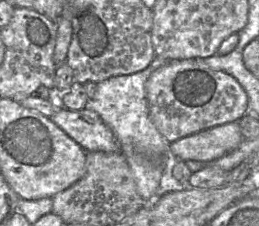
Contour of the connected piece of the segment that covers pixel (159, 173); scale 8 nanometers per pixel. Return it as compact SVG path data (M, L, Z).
M155 56L145 69L130 75L118 75L97 83L96 91L87 106L95 111L103 122L111 129L120 143L121 153L134 175L137 192L146 204L153 202L164 192L183 189L175 186L170 175L169 142L159 133L152 123L146 95L146 82L150 75L159 67L171 61Z

